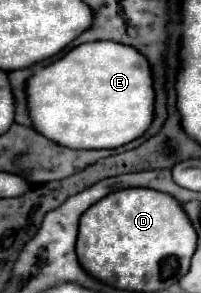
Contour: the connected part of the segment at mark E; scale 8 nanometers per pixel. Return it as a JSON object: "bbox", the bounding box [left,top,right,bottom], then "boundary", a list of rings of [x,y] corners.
{"bbox":[28,42,154,148],"boundary":[[[88,42],[38,70],[28,80],[32,126],[68,148],[118,148],[140,138],[154,122],[152,66],[134,46]]]}

